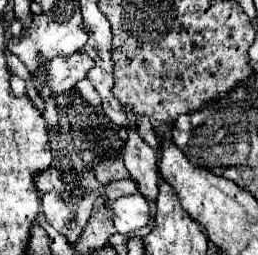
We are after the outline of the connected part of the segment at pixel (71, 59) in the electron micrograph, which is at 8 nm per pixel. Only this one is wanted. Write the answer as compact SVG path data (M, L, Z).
M78 51L74 55L56 57L56 59L48 61L48 65L46 65L48 83L40 95L64 93L66 89L72 89L80 79L86 77L86 73L92 67L94 67L94 59L88 57L86 51Z

